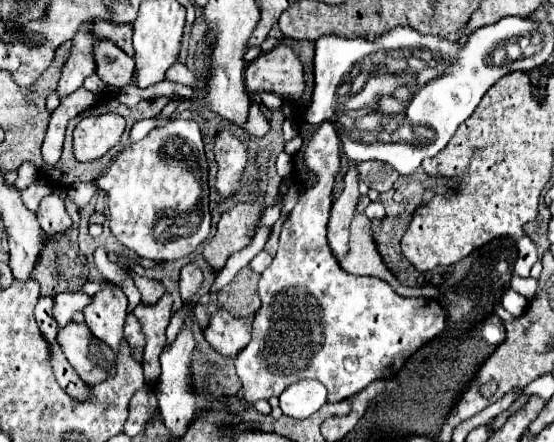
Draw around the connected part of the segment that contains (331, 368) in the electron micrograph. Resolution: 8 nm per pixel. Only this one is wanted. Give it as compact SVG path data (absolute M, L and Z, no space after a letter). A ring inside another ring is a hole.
M323 122L311 136L303 156L305 166L315 176L315 184L299 198L281 230L275 260L259 280L261 308L255 314L253 338L249 346L235 358L235 368L243 382L243 398L249 402L279 396L287 386L305 378L315 378L327 388L327 402L341 402L363 390L369 382L397 374L411 354L415 354L425 342L437 338L447 326L445 310L441 304L437 304L437 300L403 298L395 294L383 280L375 276L353 276L339 266L327 242L331 192L335 176L341 170L339 154L341 140L335 124Z

